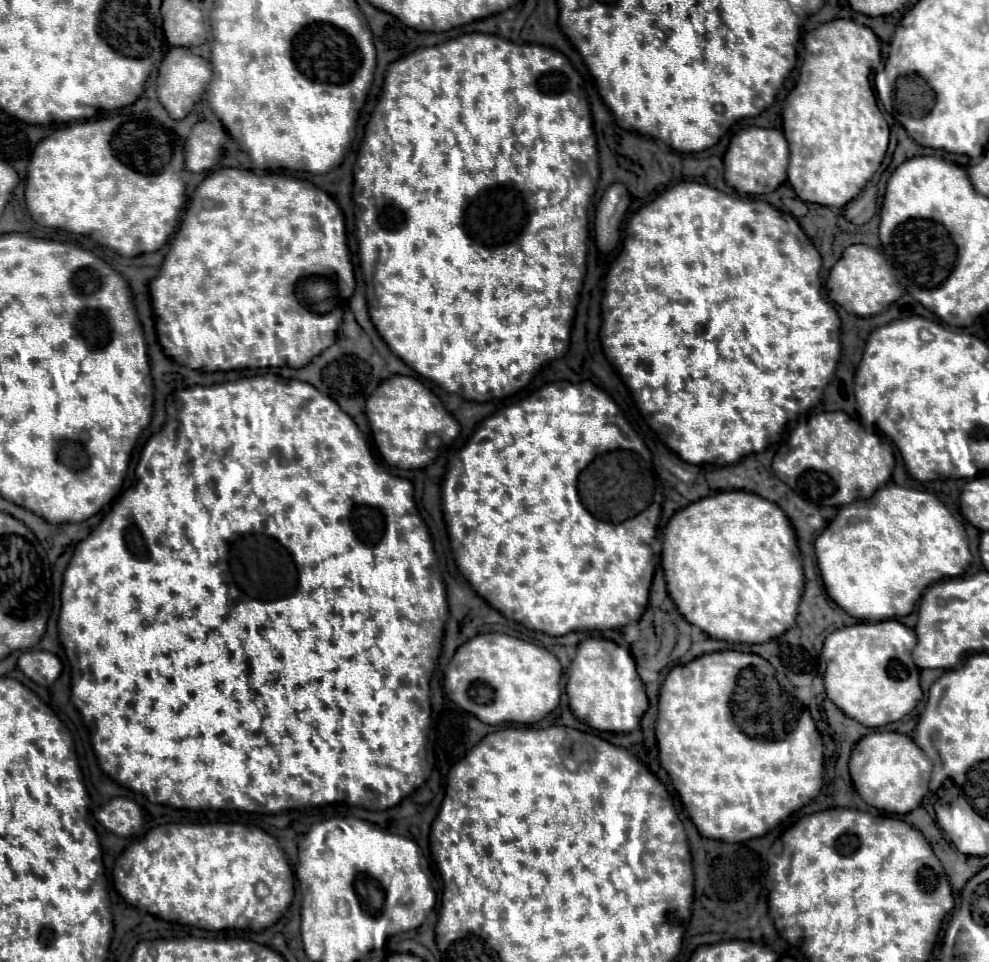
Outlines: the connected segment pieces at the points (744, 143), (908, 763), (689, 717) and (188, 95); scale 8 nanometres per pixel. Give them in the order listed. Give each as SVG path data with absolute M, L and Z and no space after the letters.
M744 128L740 130L724 154L724 178L726 184L740 194L770 194L786 182L788 168L788 142L782 132L774 128Z
M898 732L868 734L854 746L850 756L850 776L860 798L878 810L894 814L908 814L920 806L922 798L928 794L930 772L930 758L912 738Z
M712 652L706 656L700 656L684 666L676 666L670 670L666 676L662 690L660 690L660 702L658 702L658 720L656 720L656 740L658 740L658 756L660 756L660 766L668 772L672 778L672 784L676 792L680 794L694 826L698 822L698 832L704 838L710 840L722 840L722 842L746 842L750 838L758 838L768 834L772 828L776 828L784 818L788 818L792 812L800 810L802 806L810 804L820 788L822 788L822 772L824 772L824 744L822 736L816 730L816 724L812 716L808 714L808 708L796 700L794 696L784 694L776 680L776 670L772 664L768 664L764 658L756 654L744 654L744 652Z
M182 46L170 48L170 52L164 56L164 60L158 68L158 80L160 82L156 82L158 84L158 88L156 88L158 100L166 108L168 116L174 118L174 120L184 120L192 112L194 104L200 100L200 96L202 96L206 84L210 82L210 78L212 78L210 62L192 54L188 48L182 48Z

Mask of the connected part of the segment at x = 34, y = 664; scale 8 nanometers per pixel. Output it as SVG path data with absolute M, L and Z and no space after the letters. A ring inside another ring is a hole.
M28 650L18 658L18 668L36 684L50 686L62 672L62 663L44 650Z

